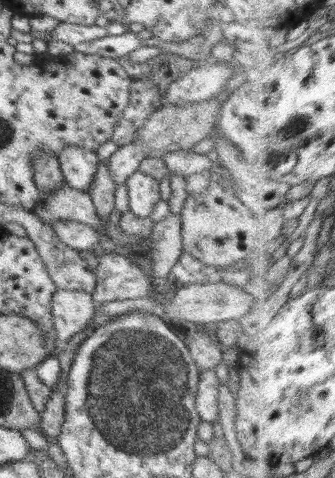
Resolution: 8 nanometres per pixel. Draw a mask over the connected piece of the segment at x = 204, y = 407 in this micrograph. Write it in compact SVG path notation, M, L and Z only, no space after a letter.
M200 370L197 393L195 393L195 408L201 420L213 423L219 419L217 407L218 388L220 382L213 370Z

